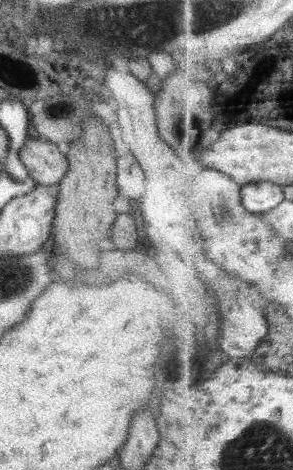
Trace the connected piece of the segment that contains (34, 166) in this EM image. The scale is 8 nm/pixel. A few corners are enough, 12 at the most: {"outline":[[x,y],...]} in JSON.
{"outline":[[28,138],[17,155],[31,178],[58,184],[69,166],[56,144]]}

